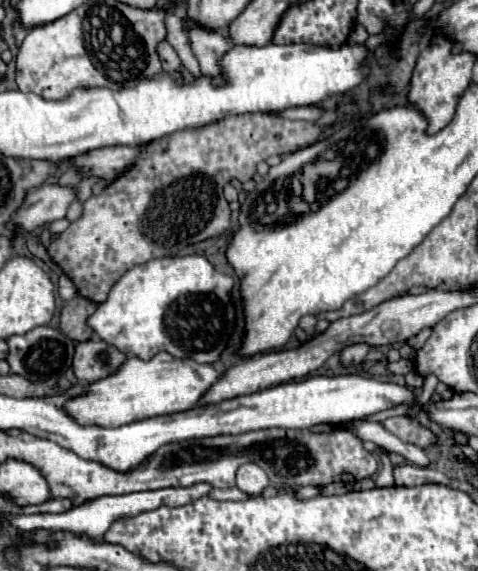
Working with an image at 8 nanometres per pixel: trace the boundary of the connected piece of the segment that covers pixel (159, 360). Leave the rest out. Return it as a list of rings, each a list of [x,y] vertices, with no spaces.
[[[160,352],[152,360],[144,362],[130,356],[114,374],[88,384],[82,394],[68,398],[64,402],[64,410],[70,410],[78,422],[94,422],[96,426],[122,426],[142,418],[190,410],[218,378],[220,374],[210,364],[198,364],[190,358],[174,358],[166,352]]]

